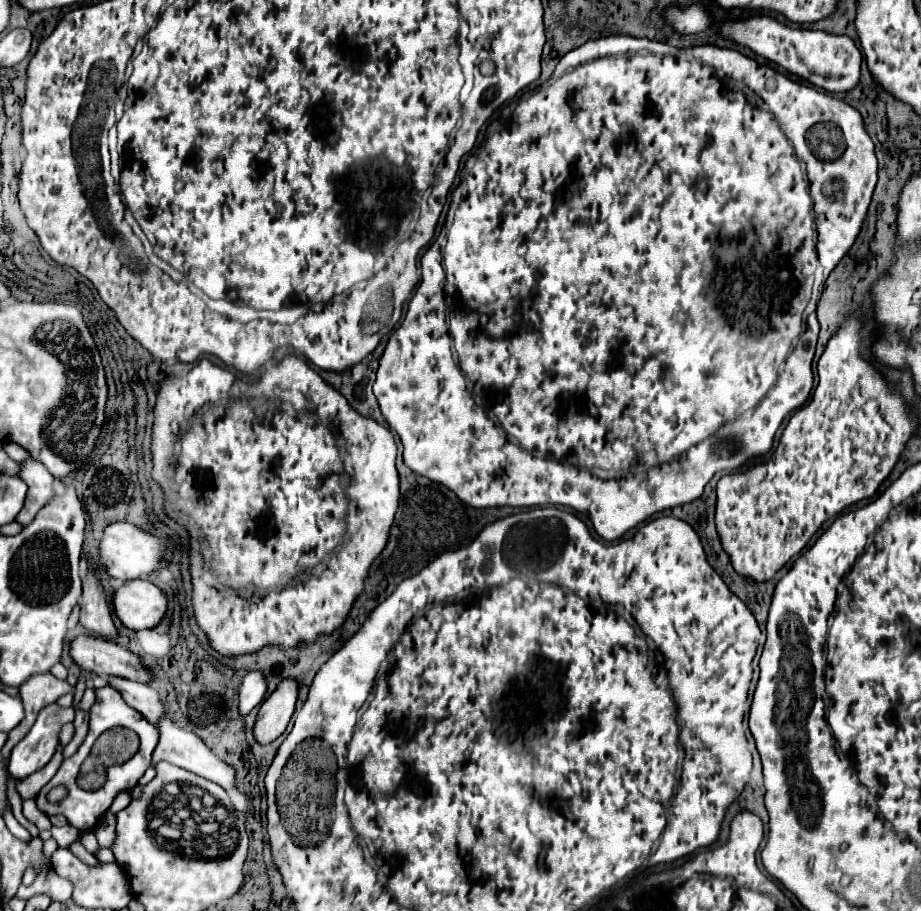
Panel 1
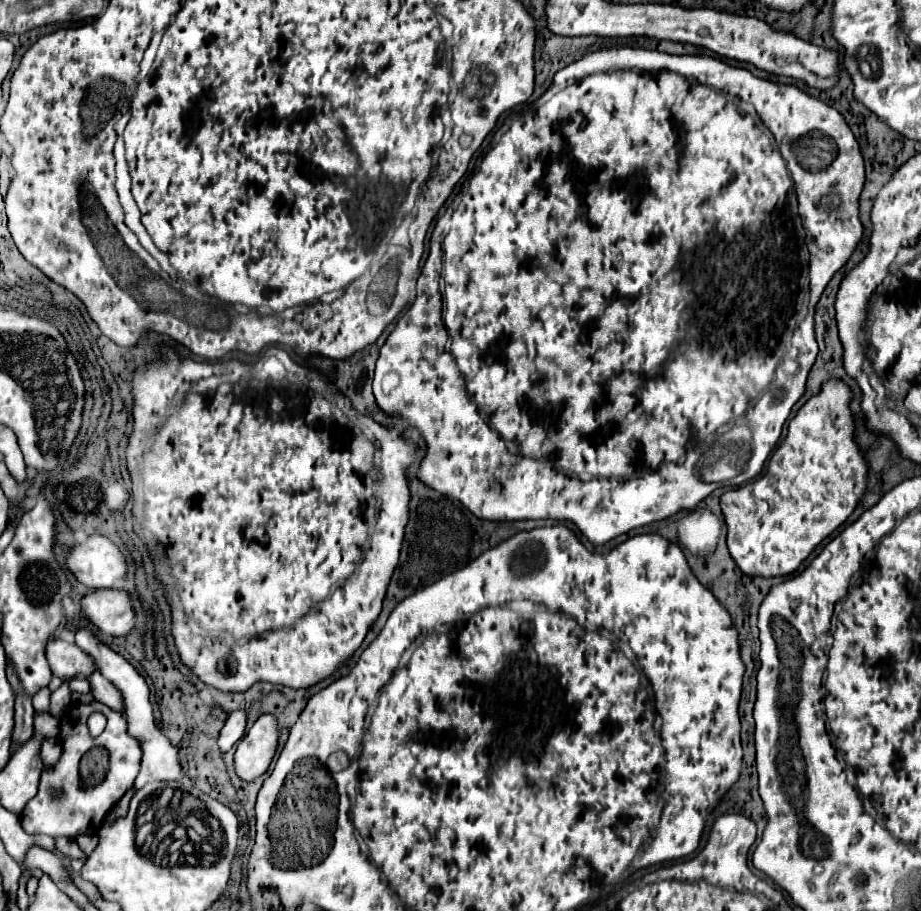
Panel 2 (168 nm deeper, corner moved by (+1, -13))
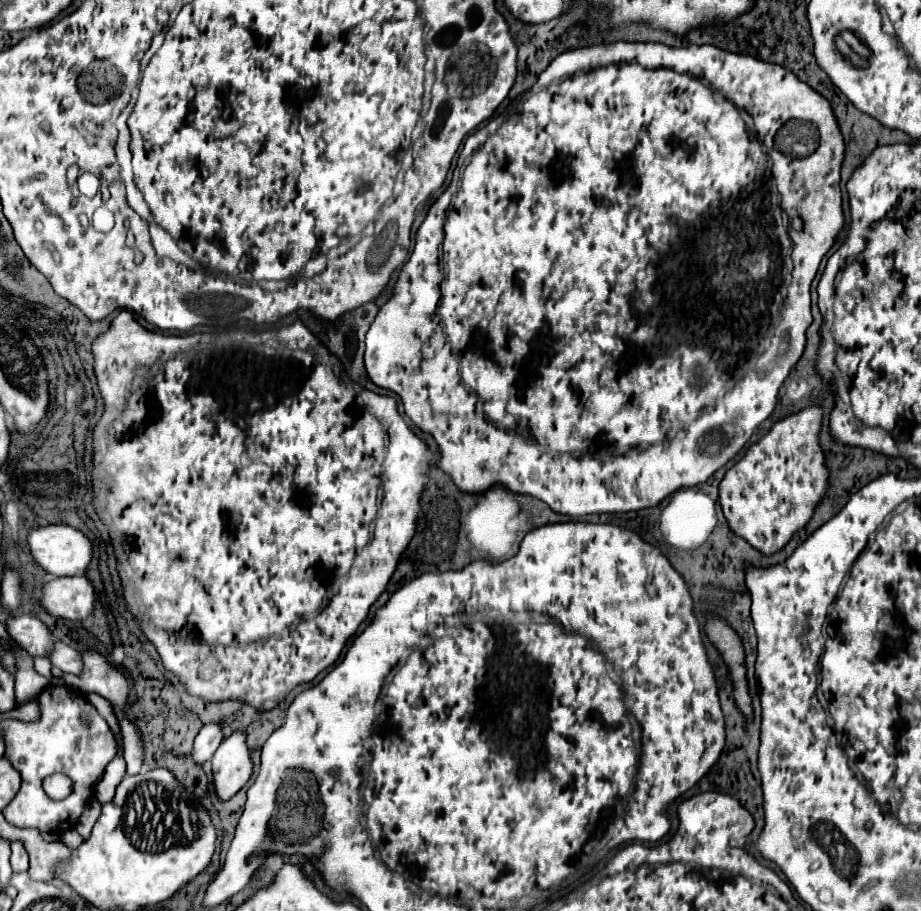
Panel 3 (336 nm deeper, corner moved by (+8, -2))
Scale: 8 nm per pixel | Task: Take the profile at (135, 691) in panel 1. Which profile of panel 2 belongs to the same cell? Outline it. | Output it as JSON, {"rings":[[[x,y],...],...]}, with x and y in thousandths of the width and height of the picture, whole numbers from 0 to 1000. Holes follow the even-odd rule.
{"rings":[[[101,737],[97,743],[97,754],[99,754],[99,761],[101,765],[107,769],[107,772],[114,772],[118,774],[121,778],[125,780],[134,780],[134,769],[131,769],[131,761],[107,739],[107,737]]]}

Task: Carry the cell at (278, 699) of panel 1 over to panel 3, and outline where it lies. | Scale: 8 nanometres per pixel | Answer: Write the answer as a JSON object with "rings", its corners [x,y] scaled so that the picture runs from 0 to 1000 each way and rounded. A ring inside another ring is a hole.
{"rings":[[[254,804],[252,808],[243,810],[239,821],[230,830],[232,863],[235,872],[241,878],[252,876],[274,852],[276,839],[267,810],[267,804]]]}

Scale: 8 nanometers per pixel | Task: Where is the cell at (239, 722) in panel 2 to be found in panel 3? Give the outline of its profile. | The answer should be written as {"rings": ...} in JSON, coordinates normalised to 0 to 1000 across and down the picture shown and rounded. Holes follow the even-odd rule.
{"rings":[[[235,793],[221,795],[219,801],[215,804],[213,812],[211,812],[211,823],[208,823],[208,832],[219,839],[224,834],[228,834],[232,830],[232,825],[237,823],[237,819],[241,817],[243,808],[241,808],[241,797]]]}

